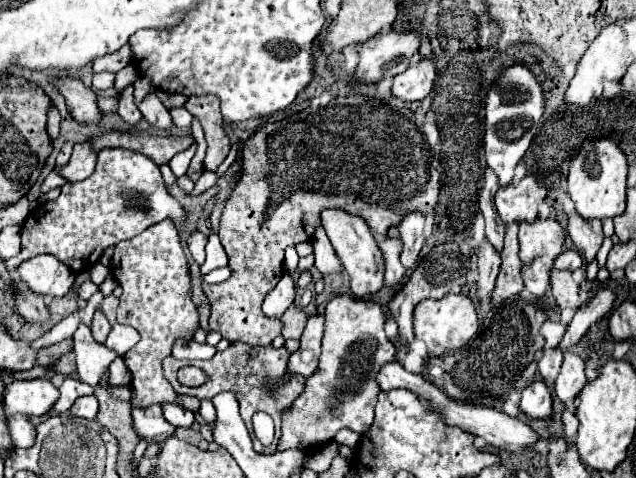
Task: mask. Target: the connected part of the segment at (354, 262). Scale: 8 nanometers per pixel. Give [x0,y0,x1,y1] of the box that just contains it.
[320,208,384,298]

